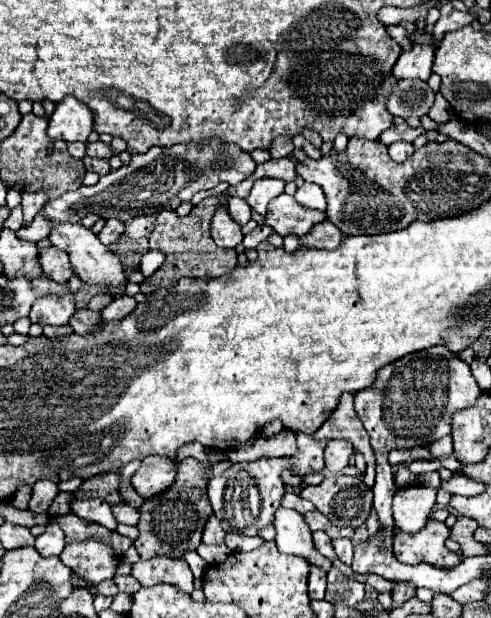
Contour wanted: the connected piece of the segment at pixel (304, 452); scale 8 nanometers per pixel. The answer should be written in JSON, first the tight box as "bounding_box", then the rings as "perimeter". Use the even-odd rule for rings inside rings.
{"bounding_box":[282,434,326,492],"perimeter":[[[296,434],[296,444],[298,444],[298,452],[296,456],[290,458],[290,470],[294,474],[282,474],[282,482],[286,486],[290,486],[292,490],[300,492],[304,476],[318,472],[324,468],[324,448],[326,442],[316,442],[312,436],[308,434]]]}

